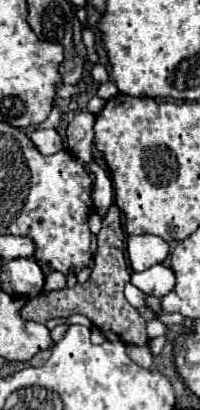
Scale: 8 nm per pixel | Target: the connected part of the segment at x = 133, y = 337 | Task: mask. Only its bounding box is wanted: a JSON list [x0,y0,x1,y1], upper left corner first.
[20,204,148,346]

